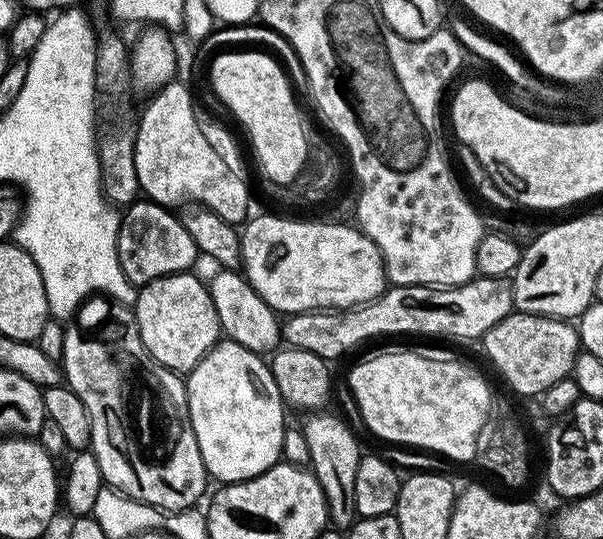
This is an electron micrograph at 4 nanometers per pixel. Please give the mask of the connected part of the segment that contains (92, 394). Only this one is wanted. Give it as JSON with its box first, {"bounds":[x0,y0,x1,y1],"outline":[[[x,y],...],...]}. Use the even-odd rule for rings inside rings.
{"bounds":[61,315,209,512],"outline":[[[130,315],[105,321],[95,333],[68,327],[63,337],[65,346],[61,367],[65,384],[74,390],[81,402],[85,402],[85,410],[89,410],[89,451],[97,458],[97,466],[101,466],[104,485],[165,512],[183,512],[186,508],[196,507],[209,477],[193,434],[184,377],[158,364],[149,350],[145,350],[141,334]]]}

